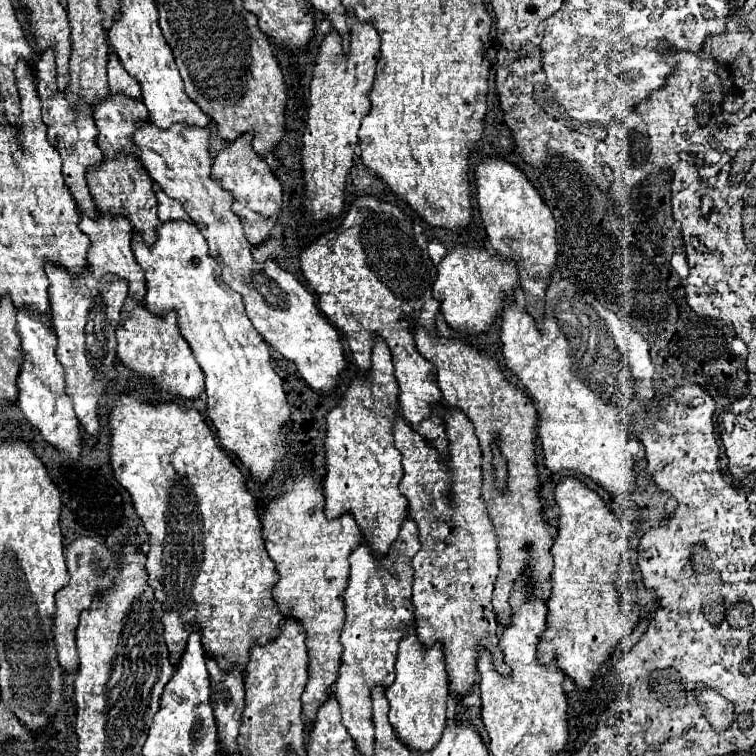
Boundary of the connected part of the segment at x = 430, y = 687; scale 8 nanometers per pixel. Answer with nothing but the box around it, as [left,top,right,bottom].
[386,627,448,751]

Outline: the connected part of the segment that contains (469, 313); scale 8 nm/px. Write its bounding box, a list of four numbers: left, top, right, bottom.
[432,245,518,333]

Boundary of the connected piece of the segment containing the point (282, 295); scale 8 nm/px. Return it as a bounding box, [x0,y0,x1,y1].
[134,119,346,391]

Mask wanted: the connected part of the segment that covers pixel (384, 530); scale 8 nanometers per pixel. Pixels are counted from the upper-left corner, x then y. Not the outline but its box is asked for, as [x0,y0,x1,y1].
[326,335,408,555]

